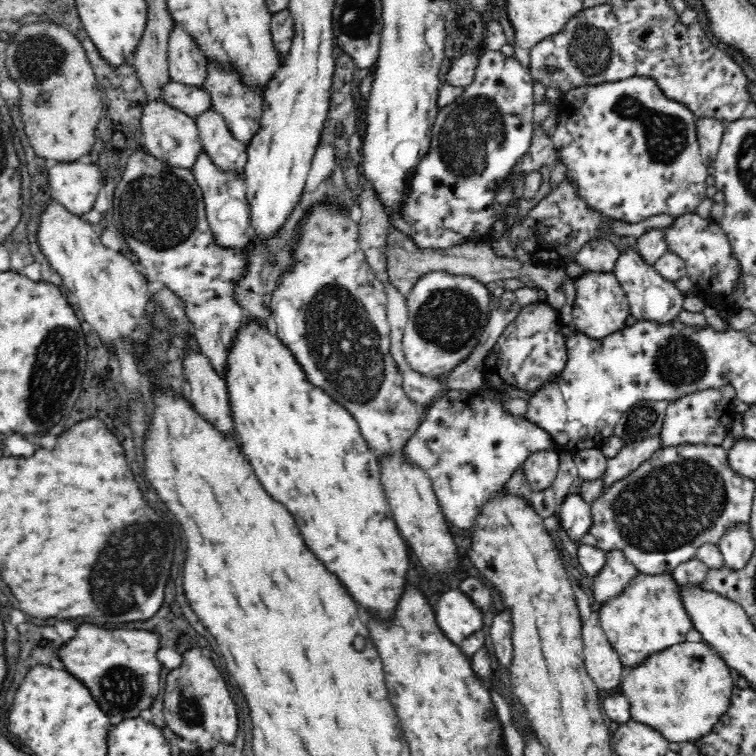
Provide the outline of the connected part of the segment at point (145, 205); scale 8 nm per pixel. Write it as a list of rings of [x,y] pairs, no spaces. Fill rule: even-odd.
[[[143,147],[132,152],[126,163],[112,200],[113,222],[121,234],[120,238],[138,256],[139,263],[136,268],[153,287],[168,287],[180,297],[195,330],[193,336],[196,346],[208,357],[218,376],[224,377],[232,342],[236,340],[240,326],[245,324],[250,316],[250,312],[246,312],[233,297],[237,282],[243,277],[248,266],[247,254],[250,245],[245,248],[224,248],[215,243],[205,215],[202,189],[197,185],[192,169],[168,166],[147,154]]]

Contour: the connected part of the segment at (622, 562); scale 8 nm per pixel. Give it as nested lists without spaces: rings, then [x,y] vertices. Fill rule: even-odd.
[[[620,550],[607,552],[606,566],[591,578],[591,591],[596,602],[595,607],[600,607],[604,602],[617,597],[639,574],[636,566],[629,562]]]

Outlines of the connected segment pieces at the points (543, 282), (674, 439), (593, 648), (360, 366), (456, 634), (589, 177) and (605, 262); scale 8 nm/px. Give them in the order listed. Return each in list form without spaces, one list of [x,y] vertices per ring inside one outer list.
[[[394,227],[388,228],[386,257],[388,257],[386,266],[389,282],[400,291],[400,294],[406,297],[424,274],[445,270],[456,276],[471,276],[474,280],[478,280],[478,282],[486,286],[494,286],[506,278],[520,278],[524,281],[533,279],[534,283],[536,283],[536,288],[543,287],[547,293],[546,301],[554,309],[560,311],[565,304],[565,294],[562,291],[558,291],[560,284],[566,280],[576,280],[566,275],[565,263],[556,262],[552,266],[540,266],[535,260],[531,260],[529,263],[522,265],[522,262],[518,261],[516,257],[498,256],[492,250],[490,243],[482,241],[470,241],[447,249],[418,249],[416,248],[416,243],[408,235]]]
[[[704,389],[672,401],[667,406],[660,430],[660,448],[680,445],[720,445],[736,416],[733,405],[726,403],[720,389]]]
[[[594,608],[582,628],[584,668],[602,691],[616,688],[623,679],[618,653],[602,631],[599,612]]]
[[[324,200],[320,204],[314,204],[304,218],[298,220],[296,226],[296,246],[292,250],[292,268],[288,272],[284,272],[284,276],[280,278],[280,283],[276,291],[272,293],[270,298],[269,310],[276,322],[276,336],[284,343],[290,352],[296,358],[296,362],[300,362],[302,370],[306,372],[308,380],[316,387],[321,388],[326,394],[330,394],[336,402],[340,403],[346,410],[352,414],[358,423],[360,432],[368,446],[375,452],[379,460],[382,460],[386,454],[398,452],[400,448],[406,444],[406,441],[416,432],[418,426],[423,421],[427,411],[427,405],[418,405],[412,403],[403,389],[403,376],[395,358],[390,352],[391,347],[391,326],[387,319],[387,296],[385,286],[379,282],[374,271],[369,267],[364,251],[360,248],[359,243],[359,224],[356,223],[349,214],[350,210],[343,208],[339,204],[335,204],[333,200]]]
[[[450,589],[434,606],[436,623],[446,638],[458,644],[464,638],[482,630],[484,614],[477,604],[459,589]]]
[[[634,76],[566,92],[557,105],[557,126],[550,138],[558,157],[567,166],[567,176],[572,177],[588,207],[634,224],[660,214],[692,214],[706,197],[706,178],[711,168],[700,157],[696,119],[684,103],[666,98],[654,79]]]
[[[599,238],[586,242],[576,254],[572,254],[572,261],[582,266],[585,272],[612,273],[620,251],[607,239]]]

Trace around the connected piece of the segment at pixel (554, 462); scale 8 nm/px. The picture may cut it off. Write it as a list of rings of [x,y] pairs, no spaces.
[[[540,450],[530,454],[522,466],[532,491],[542,491],[553,486],[559,469],[559,453]]]

